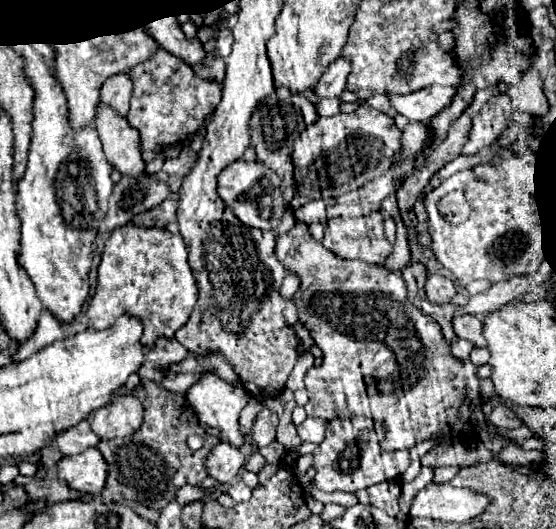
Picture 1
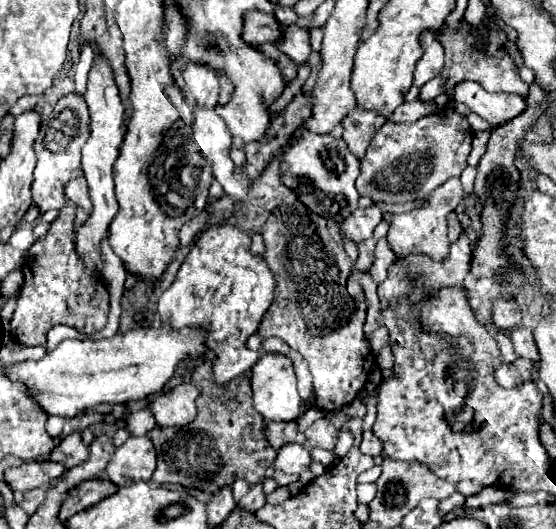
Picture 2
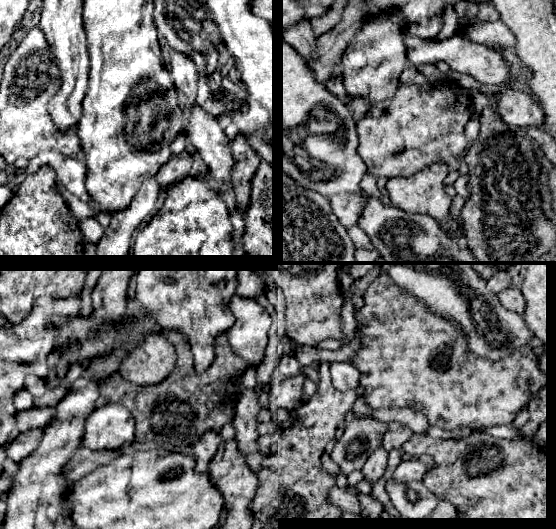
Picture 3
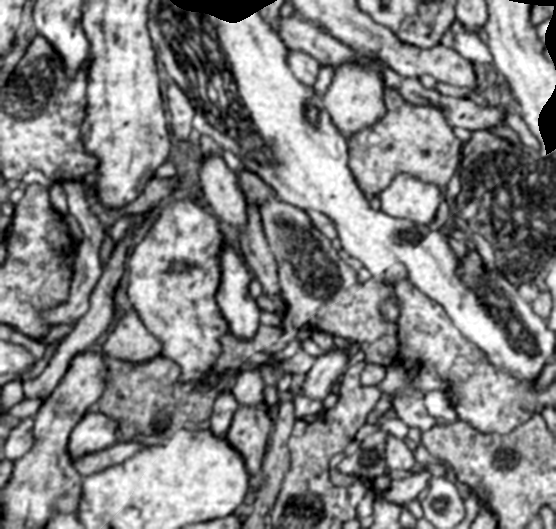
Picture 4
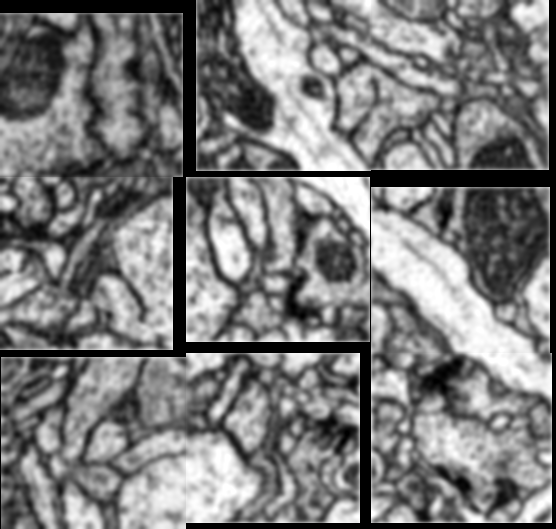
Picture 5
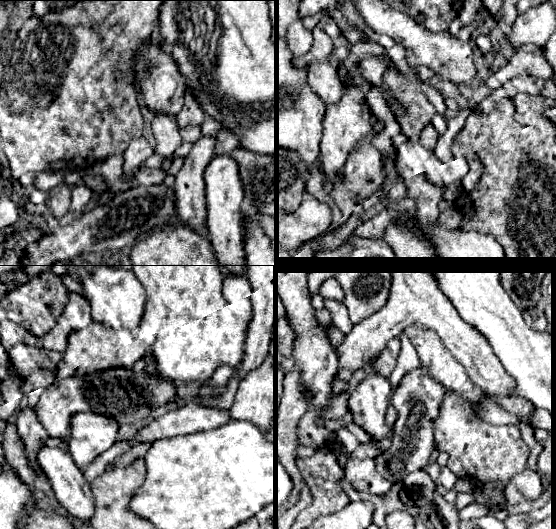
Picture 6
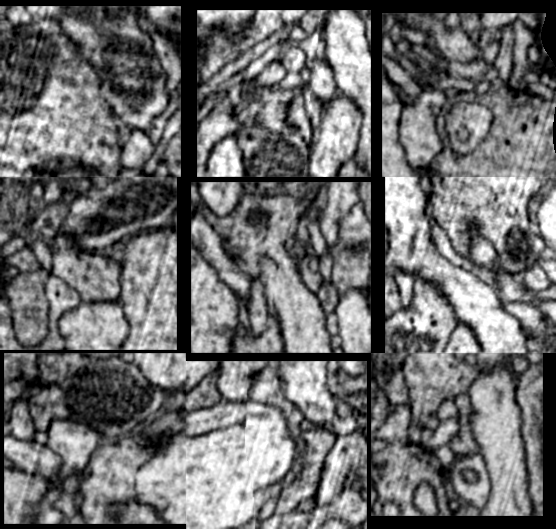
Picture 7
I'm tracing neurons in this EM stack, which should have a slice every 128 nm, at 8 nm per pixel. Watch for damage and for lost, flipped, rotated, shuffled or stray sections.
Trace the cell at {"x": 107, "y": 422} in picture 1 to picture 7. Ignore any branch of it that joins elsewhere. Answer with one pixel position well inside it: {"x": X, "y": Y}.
{"x": 96, "y": 278}

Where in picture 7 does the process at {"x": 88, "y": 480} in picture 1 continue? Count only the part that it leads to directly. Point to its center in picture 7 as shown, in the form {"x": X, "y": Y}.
{"x": 75, "y": 443}

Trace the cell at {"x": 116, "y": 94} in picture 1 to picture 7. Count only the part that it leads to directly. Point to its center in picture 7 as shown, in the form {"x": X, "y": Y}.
{"x": 139, "y": 151}

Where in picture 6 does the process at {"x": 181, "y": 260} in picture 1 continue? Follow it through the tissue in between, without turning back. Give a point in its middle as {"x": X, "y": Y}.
{"x": 205, "y": 324}

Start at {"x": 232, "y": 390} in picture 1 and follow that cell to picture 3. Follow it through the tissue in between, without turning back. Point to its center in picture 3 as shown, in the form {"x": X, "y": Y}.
{"x": 248, "y": 337}

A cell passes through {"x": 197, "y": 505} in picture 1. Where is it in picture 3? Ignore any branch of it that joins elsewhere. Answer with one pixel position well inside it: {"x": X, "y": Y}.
{"x": 245, "y": 425}

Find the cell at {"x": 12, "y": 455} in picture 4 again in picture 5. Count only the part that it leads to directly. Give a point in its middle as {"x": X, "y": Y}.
{"x": 48, "y": 439}

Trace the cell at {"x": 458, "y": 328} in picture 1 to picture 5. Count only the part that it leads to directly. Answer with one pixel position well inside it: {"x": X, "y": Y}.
{"x": 520, "y": 323}

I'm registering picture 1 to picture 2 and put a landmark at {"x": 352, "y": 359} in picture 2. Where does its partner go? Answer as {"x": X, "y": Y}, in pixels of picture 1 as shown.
{"x": 280, "y": 343}

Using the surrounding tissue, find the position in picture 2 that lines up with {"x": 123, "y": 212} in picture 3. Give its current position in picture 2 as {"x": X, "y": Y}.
{"x": 156, "y": 260}

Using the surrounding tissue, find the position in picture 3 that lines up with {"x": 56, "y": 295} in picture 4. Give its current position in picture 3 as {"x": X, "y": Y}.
{"x": 65, "y": 292}

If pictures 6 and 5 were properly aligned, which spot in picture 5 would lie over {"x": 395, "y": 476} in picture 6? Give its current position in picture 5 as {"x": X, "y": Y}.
{"x": 398, "y": 471}

